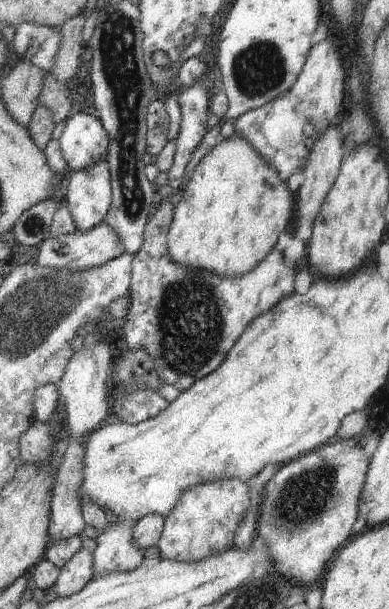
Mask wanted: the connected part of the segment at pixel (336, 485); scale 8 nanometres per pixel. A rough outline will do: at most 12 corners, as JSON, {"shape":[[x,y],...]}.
{"shape":[[332,441],[282,464],[256,537],[315,586],[359,520],[369,468]]}

